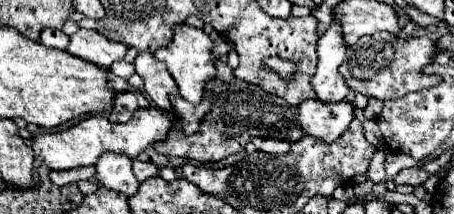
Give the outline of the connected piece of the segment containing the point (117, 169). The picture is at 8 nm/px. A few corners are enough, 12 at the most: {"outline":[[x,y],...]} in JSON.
{"outline":[[102,153],[96,179],[132,197],[140,183],[132,159]]}

